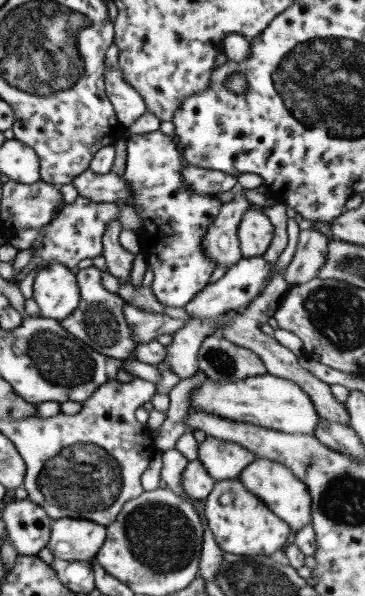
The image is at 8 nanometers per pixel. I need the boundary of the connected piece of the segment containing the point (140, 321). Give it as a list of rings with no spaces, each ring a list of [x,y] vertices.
[[[125,304],[122,308],[122,315],[126,319],[126,323],[130,325],[132,333],[134,333],[134,349],[142,343],[148,343],[160,334],[173,334],[180,330],[188,320],[192,319],[192,315],[186,316],[184,320],[170,318],[165,313],[152,313],[152,311],[142,311],[134,305]]]

